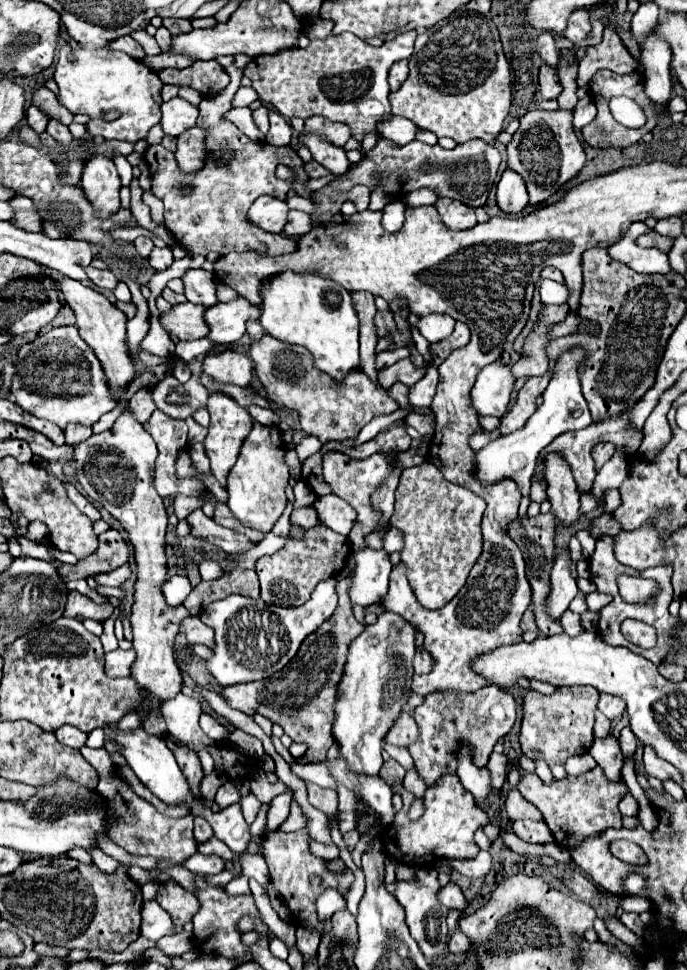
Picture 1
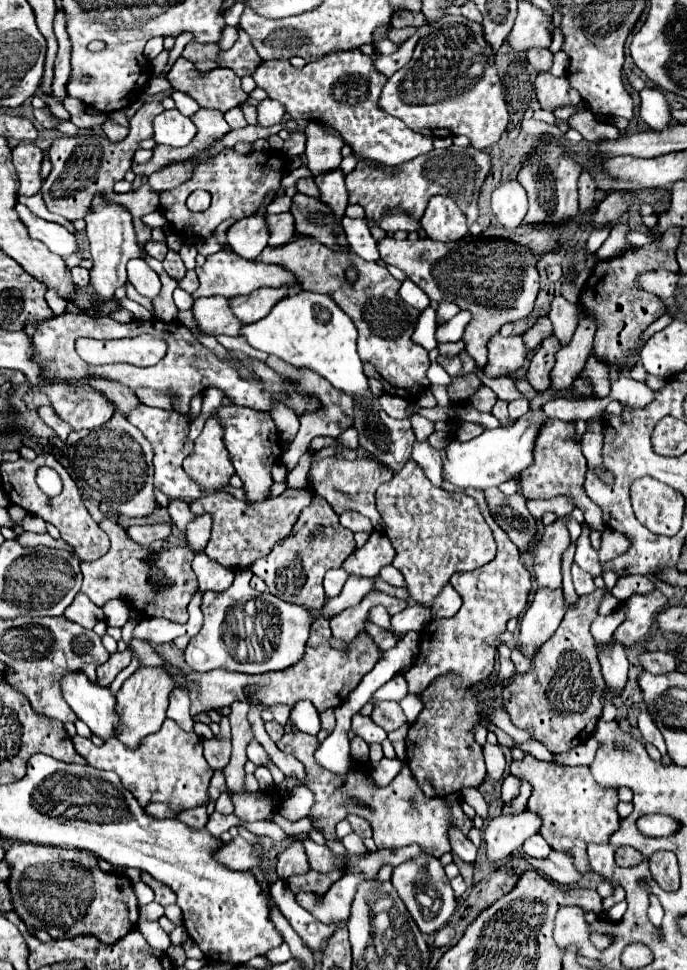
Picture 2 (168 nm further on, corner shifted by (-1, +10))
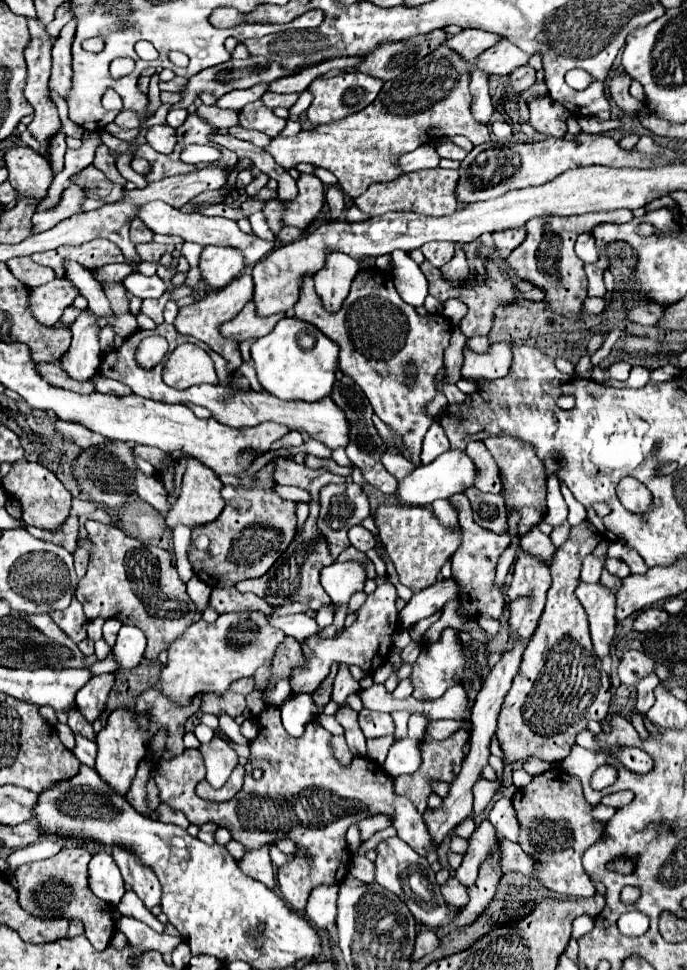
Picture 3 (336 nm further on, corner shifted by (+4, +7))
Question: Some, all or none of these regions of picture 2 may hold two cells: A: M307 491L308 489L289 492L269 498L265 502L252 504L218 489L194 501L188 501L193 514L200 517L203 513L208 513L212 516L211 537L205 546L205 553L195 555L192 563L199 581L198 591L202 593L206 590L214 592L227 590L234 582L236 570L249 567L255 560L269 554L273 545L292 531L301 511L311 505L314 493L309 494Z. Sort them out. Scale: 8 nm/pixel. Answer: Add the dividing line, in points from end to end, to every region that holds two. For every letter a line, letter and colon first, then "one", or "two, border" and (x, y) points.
A: two, border (204, 553), (220, 563), (236, 569)

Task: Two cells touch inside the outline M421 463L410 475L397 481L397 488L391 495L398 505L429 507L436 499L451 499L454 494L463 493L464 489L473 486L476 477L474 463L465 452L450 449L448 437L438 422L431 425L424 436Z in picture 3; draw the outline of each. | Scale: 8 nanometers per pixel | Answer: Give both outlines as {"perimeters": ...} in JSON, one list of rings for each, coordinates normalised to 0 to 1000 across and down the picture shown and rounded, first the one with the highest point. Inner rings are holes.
{"perimeters":[[[[633,435],[623,441],[613,466],[613,477],[616,479],[626,478],[635,471],[643,469],[655,463],[655,456],[646,442],[640,440],[638,435]]],[[[654,463],[635,471],[626,478],[611,479],[597,490],[578,496],[578,503],[569,510],[579,521],[624,523],[635,514],[656,514],[661,509],[674,508],[675,504],[689,501],[691,492],[693,484],[684,471],[677,466]]]]}

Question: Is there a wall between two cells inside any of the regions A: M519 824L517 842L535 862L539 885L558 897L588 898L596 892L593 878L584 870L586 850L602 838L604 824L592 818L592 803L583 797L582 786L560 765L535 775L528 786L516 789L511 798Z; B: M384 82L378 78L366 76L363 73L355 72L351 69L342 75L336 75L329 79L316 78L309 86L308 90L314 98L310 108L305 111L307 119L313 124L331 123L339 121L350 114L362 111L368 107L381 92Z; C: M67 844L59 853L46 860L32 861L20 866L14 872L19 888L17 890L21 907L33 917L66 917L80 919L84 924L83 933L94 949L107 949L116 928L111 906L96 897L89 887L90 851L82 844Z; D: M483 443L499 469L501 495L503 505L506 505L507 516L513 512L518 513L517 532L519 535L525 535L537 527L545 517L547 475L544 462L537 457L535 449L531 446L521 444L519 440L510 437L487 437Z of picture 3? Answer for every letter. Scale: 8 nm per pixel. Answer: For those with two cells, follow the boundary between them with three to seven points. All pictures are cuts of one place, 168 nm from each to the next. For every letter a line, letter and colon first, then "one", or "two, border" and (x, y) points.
A: one
B: one
C: one
D: one

